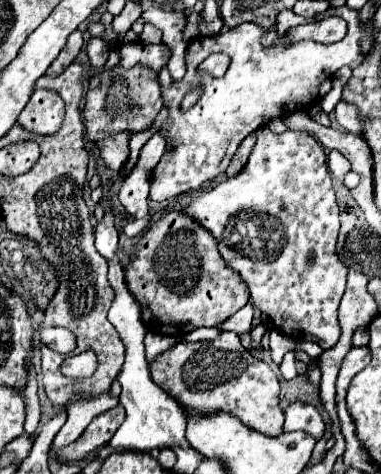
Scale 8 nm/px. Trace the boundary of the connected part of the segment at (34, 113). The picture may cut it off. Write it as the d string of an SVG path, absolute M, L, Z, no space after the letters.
M37 89L29 107L21 113L19 125L35 135L53 135L63 123L63 99L53 89Z

